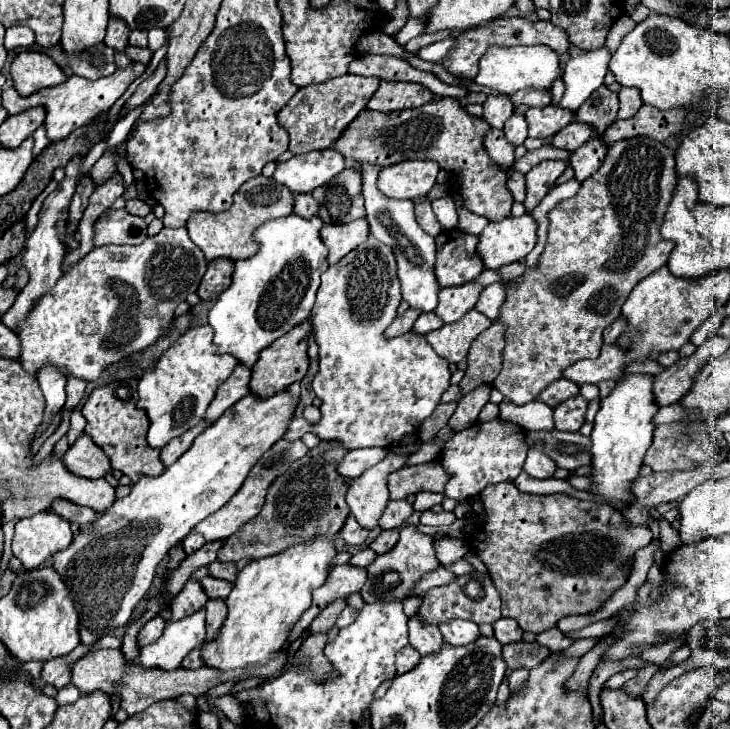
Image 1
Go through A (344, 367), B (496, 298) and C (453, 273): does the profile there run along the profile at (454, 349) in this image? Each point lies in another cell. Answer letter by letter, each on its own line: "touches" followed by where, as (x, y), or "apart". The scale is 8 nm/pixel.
A: touches (435, 350)
B: touches (483, 314)
C: apart

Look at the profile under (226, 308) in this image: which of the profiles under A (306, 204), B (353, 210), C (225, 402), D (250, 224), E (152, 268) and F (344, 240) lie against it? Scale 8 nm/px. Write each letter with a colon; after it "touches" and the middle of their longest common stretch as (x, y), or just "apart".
A: touches (304, 217)
B: touches (321, 219)
C: touches (244, 365)
D: touches (254, 238)
E: apart
F: touches (323, 244)

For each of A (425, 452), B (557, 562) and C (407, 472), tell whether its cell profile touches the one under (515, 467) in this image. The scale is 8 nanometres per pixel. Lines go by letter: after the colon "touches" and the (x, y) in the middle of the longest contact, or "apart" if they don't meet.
A: touches (442, 449)
B: touches (495, 483)
C: touches (445, 471)

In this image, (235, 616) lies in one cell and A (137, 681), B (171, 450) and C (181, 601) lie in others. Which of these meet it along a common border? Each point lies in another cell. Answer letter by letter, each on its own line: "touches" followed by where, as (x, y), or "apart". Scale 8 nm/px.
A: touches (224, 670)
B: apart
C: apart

